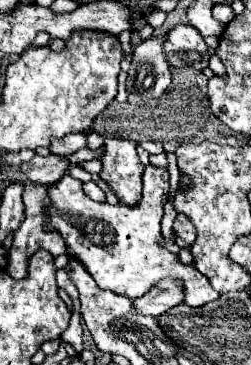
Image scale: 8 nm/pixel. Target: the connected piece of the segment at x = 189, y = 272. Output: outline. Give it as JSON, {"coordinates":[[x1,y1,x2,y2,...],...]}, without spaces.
{"coordinates":[[146,166,144,170,144,190,142,190,142,200,138,206,110,206,110,204,100,204,90,200,84,190,82,190,82,182,72,178,72,176,64,176,58,182,54,182,48,188,48,194,52,198,52,206,50,206,50,222,46,230,58,230,68,246,66,254,72,254,74,258,78,258,80,262,86,264,86,270,90,270,92,278,96,280,96,284,102,290,112,290,114,294,122,294,130,300,144,296,150,288,154,288,162,278,178,278,182,282,182,292,184,292,184,304,188,306,204,306,212,300,216,300,220,294,210,286,208,278,204,274,200,274,194,264,182,264,178,260,176,254,172,254,170,250,166,250,160,242,162,242,162,232,160,232,160,220,164,216,164,204,168,202,168,192,170,192,170,184,168,184,168,170,166,168,156,168,156,166]]}

